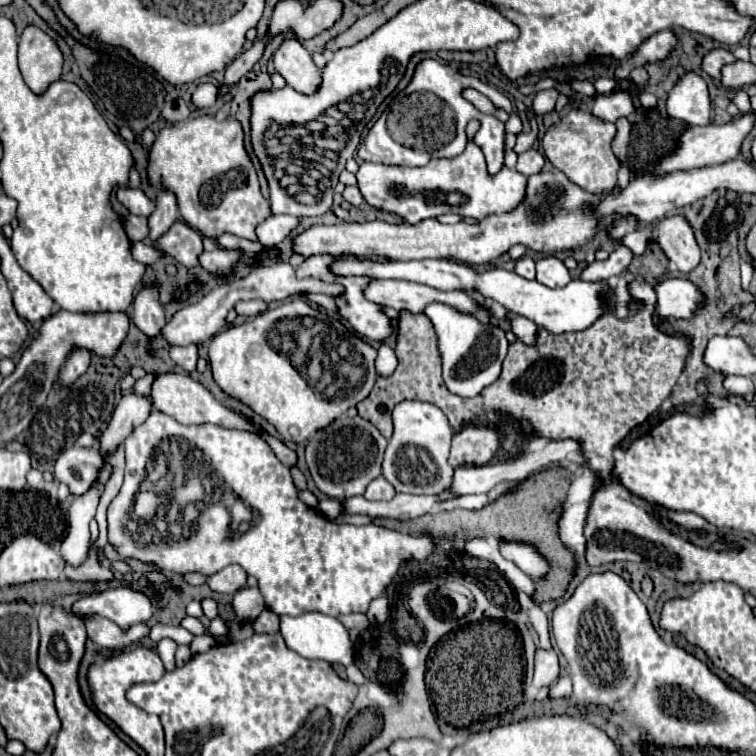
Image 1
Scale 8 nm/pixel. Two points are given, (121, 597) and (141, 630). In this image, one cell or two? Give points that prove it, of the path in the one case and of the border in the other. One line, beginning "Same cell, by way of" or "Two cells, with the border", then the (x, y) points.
Two cells, with the border (83, 617), (87, 615), (100, 615), (109, 618), (123, 631), (128, 631), (128, 628), (131, 628), (133, 625), (147, 623)

